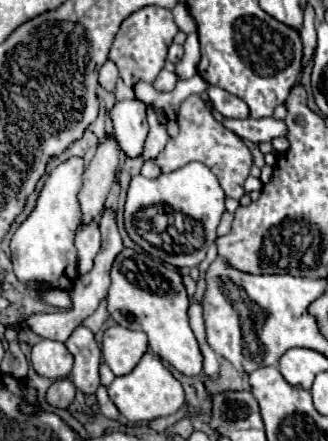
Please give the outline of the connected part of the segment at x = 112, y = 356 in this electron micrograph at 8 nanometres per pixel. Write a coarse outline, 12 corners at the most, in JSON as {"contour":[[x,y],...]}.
{"contour":[[104,331],[102,357],[114,375],[130,373],[146,349],[142,331]]}

